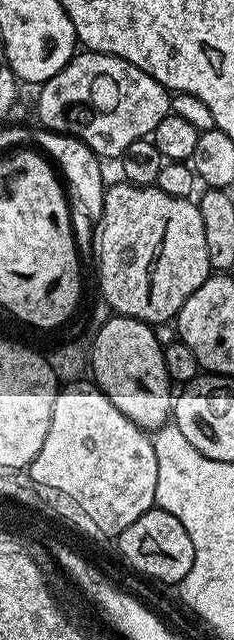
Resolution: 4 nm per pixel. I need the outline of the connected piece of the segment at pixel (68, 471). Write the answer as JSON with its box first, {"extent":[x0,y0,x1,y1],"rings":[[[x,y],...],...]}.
{"extent":[28,385,158,536],"rings":[[[82,385],[59,389],[48,436],[31,460],[28,475],[35,484],[57,487],[77,499],[103,536],[117,536],[155,505],[158,461],[154,439],[120,412],[97,385]]]}

